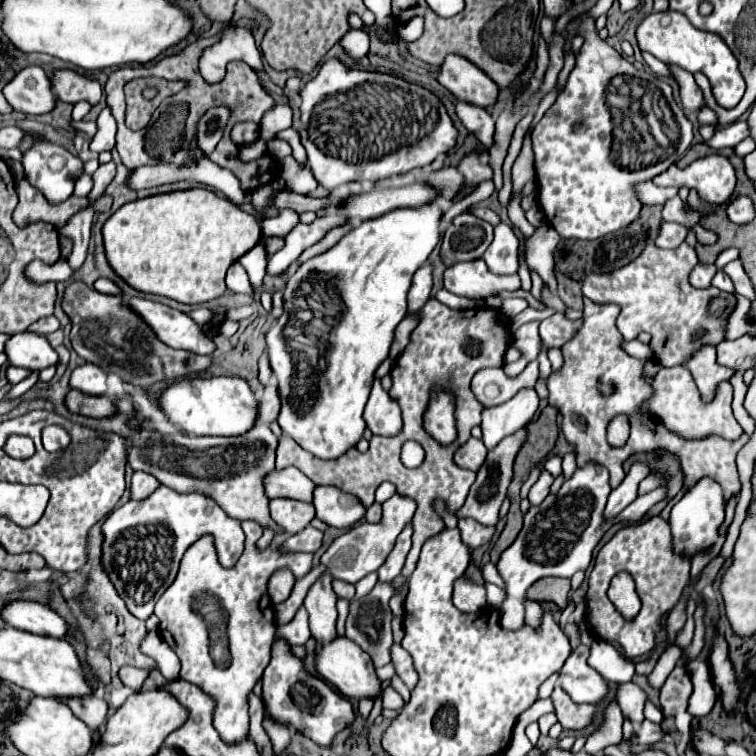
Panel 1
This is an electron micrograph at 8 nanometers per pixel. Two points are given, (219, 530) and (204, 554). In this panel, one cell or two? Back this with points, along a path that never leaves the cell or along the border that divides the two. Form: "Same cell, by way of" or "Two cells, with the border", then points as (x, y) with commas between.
Two cells, with the border (165, 592), (176, 579), (184, 554), (201, 537), (212, 536), (218, 562), (224, 568), (233, 568), (237, 565), (243, 554), (246, 539), (241, 521)

